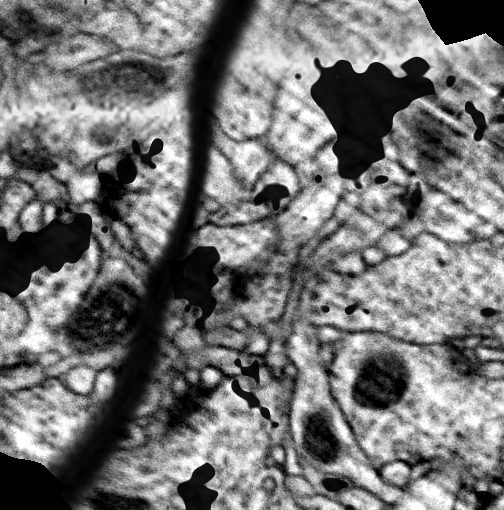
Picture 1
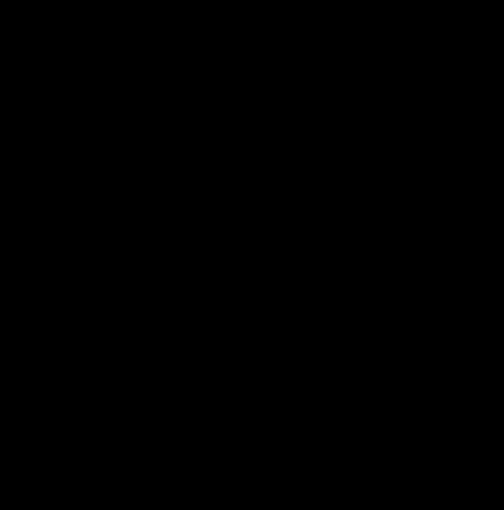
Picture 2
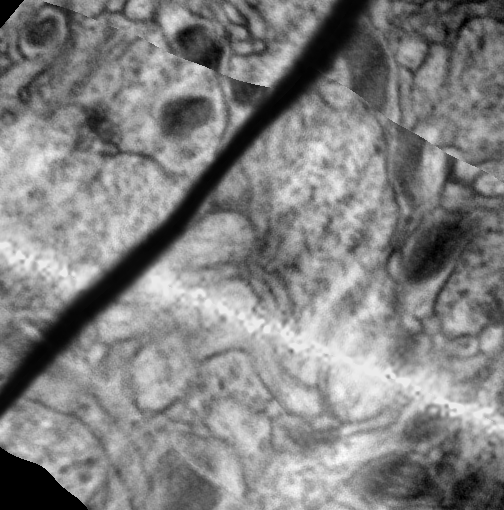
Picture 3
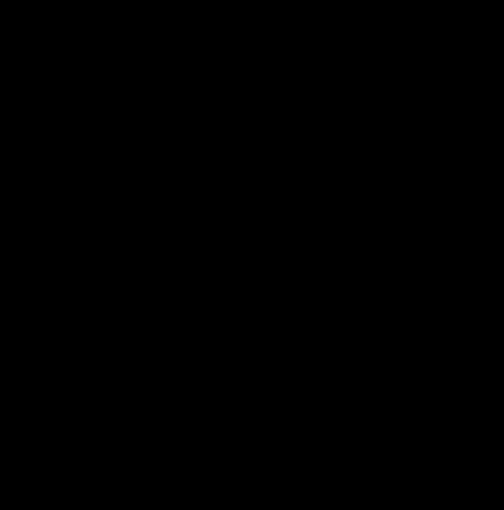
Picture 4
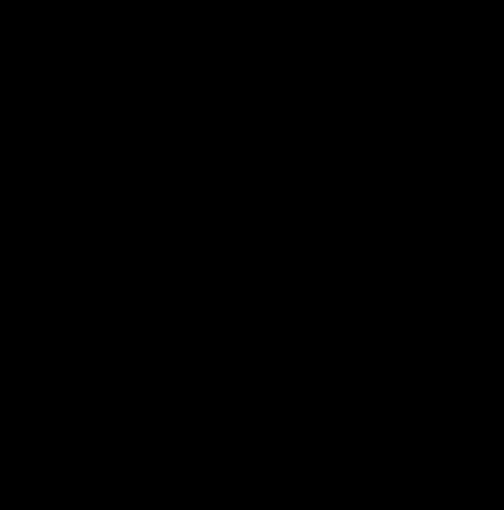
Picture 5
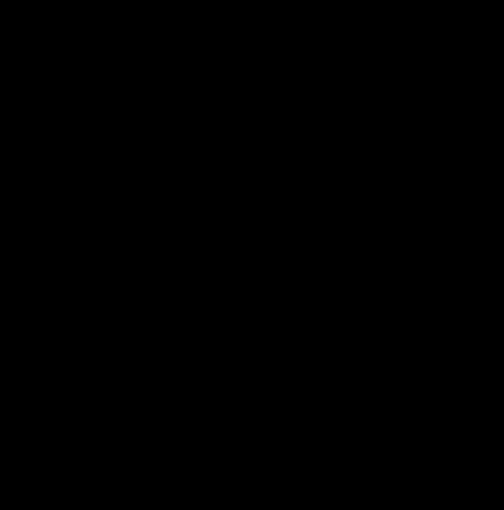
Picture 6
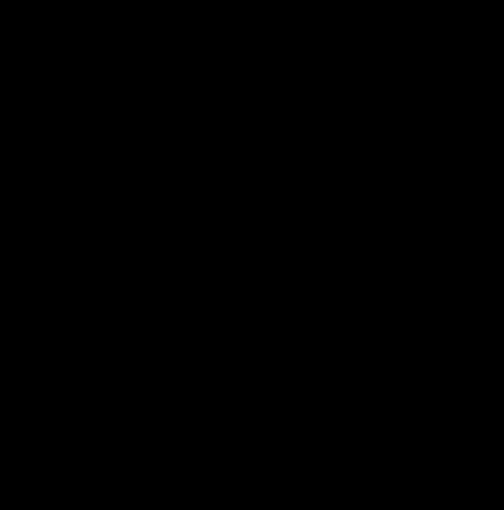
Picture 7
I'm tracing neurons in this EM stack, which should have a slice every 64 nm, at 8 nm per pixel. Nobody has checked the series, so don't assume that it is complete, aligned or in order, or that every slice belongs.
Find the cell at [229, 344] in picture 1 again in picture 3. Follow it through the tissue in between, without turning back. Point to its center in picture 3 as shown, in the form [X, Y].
[25, 187]

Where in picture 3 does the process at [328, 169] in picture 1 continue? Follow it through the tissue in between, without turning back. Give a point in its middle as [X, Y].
[117, 322]

